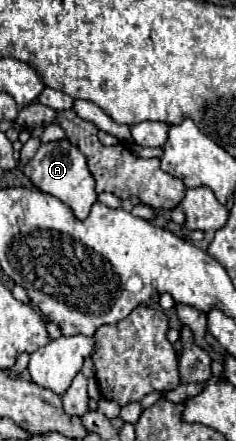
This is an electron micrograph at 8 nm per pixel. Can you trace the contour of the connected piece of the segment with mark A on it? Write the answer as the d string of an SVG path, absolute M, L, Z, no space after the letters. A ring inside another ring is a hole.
M67 139L43 143L37 149L35 157L27 165L23 165L21 169L35 183L35 187L39 187L43 193L49 193L49 195L61 199L65 205L69 205L77 219L85 219L89 215L91 205L97 201L95 179L93 179L93 175L91 175L91 171L87 167L87 159Z

